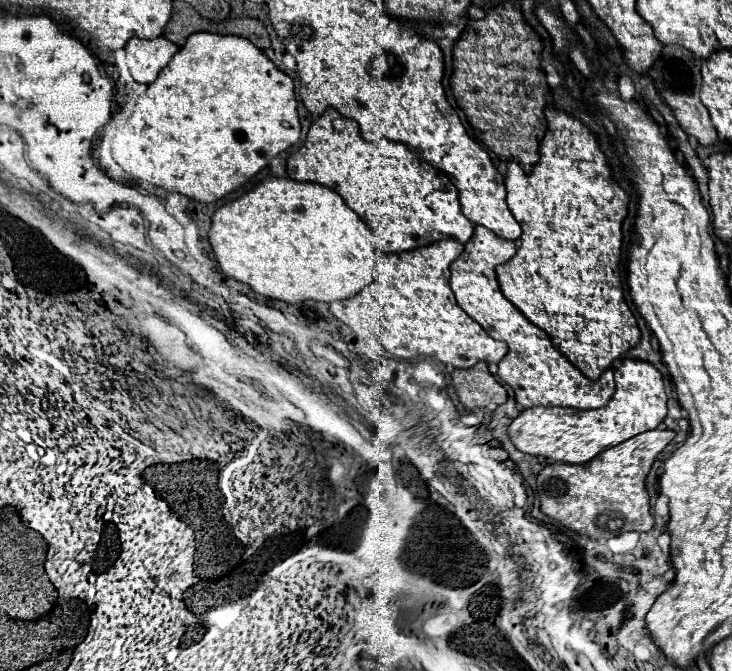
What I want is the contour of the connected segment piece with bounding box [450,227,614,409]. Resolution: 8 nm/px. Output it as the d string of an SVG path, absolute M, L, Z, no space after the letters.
M476 227L470 241L464 245L462 255L450 265L452 277L450 287L456 295L458 305L462 311L472 317L482 329L508 345L506 357L498 363L498 377L514 389L516 401L522 409L534 405L558 405L558 407L572 407L572 409L598 409L608 405L614 395L614 375L612 369L604 371L600 379L590 381L586 379L574 365L566 361L566 357L552 347L550 337L530 323L500 291L496 279L496 267L500 263L510 261L516 253L516 243L508 239L496 237L486 227Z

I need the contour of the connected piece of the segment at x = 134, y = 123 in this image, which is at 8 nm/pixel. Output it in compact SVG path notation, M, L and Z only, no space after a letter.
M200 31L186 39L156 81L138 97L128 123L118 129L112 141L112 157L134 179L212 203L238 189L298 139L300 121L292 79L248 39Z

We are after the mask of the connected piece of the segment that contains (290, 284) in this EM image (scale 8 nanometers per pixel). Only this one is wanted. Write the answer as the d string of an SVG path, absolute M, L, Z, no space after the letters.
M268 177L262 182L258 183L253 189L244 193L240 199L216 209L216 213L212 215L212 227L210 227L210 245L212 245L212 251L216 255L216 261L220 265L220 269L236 279L236 281L242 281L246 285L250 285L256 293L262 293L266 297L272 297L272 299L280 299L280 301L286 301L286 303L302 303L302 301L308 301L308 299L314 299L314 301L324 301L324 303L332 303L332 301L338 301L338 299L348 299L356 293L362 291L362 287L366 287L368 283L374 281L374 267L376 267L376 259L378 259L378 249L374 247L374 237L372 237L372 231L368 229L368 225L340 199L340 195L324 185L318 185L318 183L300 183L300 181L294 181L288 177Z

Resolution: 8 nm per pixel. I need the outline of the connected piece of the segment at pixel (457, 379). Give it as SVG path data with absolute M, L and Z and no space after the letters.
M476 363L470 369L454 369L452 385L460 403L472 411L488 405L502 405L506 401L506 389L494 379L486 363Z

